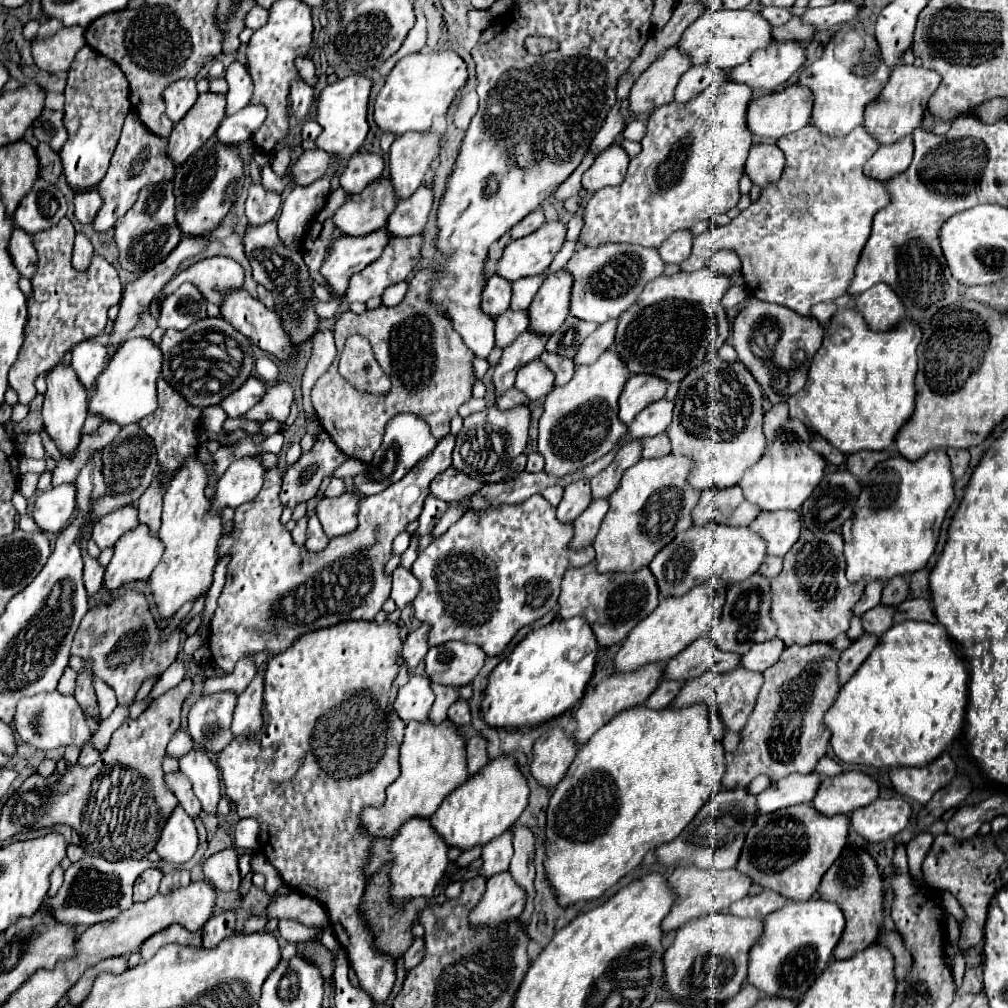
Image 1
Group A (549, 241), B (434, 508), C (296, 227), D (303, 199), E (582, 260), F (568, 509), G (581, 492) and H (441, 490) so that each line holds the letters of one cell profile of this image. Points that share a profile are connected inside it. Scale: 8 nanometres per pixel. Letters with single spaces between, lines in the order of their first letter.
A
B
C D
E
F G
H

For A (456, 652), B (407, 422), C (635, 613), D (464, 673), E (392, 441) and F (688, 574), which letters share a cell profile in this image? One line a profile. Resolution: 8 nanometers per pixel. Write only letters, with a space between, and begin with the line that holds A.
A D
B E
C
F

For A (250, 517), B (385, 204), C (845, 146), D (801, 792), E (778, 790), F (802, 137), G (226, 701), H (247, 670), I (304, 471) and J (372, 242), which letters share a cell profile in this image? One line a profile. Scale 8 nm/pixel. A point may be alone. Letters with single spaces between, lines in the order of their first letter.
A
B
C F
D E
G
H
I
J

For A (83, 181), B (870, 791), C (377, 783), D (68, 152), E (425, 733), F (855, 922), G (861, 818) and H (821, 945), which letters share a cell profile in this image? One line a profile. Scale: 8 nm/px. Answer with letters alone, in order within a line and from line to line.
A D
B
C
E
F
G
H

